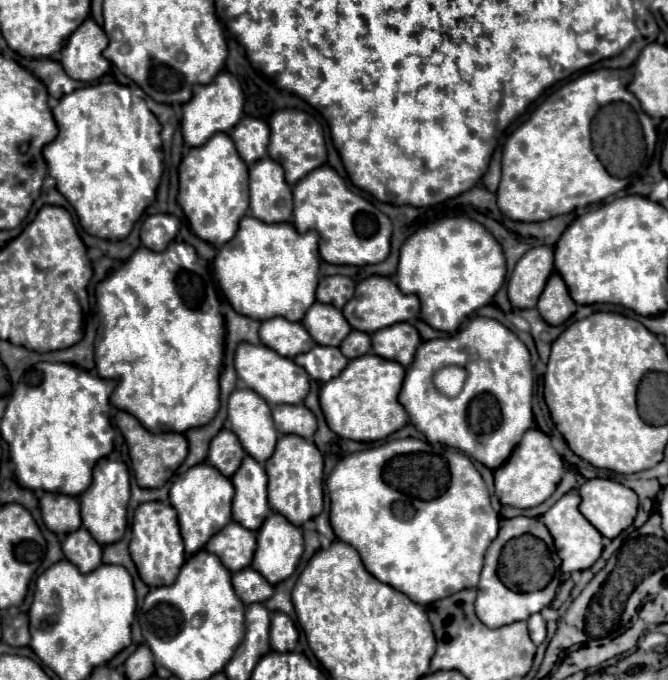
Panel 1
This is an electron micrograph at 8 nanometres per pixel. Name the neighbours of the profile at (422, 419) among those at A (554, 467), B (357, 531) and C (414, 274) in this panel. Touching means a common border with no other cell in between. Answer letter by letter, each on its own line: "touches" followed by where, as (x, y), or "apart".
A: touches (514, 447)
B: touches (448, 446)
C: touches (463, 324)

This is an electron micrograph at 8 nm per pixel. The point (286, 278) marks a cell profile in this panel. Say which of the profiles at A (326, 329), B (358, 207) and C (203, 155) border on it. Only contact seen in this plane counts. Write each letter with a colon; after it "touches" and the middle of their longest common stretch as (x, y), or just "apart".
A: touches (308, 309)
B: touches (308, 231)
C: touches (234, 233)

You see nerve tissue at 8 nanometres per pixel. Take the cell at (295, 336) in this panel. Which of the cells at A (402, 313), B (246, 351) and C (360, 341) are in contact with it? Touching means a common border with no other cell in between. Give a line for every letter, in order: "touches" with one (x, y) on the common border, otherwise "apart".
A: apart
B: touches (276, 351)
C: apart

